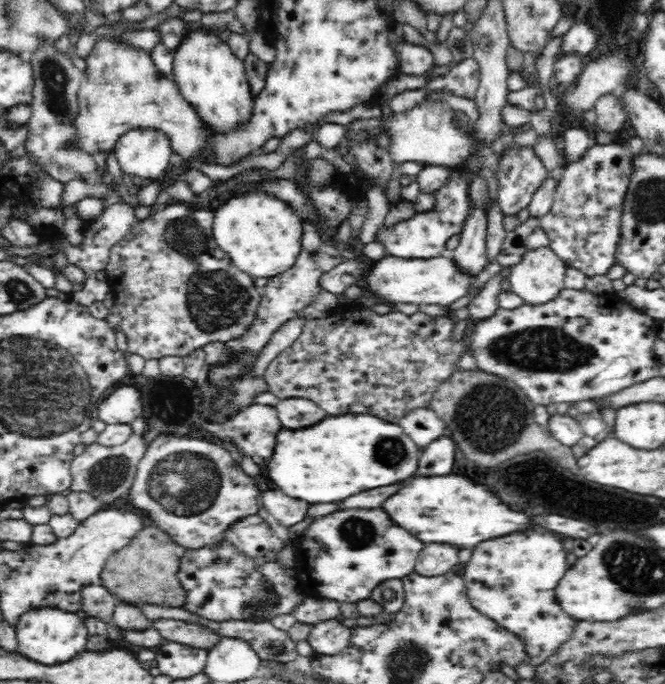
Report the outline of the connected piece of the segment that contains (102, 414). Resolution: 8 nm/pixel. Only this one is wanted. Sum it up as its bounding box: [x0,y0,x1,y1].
[96,384,142,425]

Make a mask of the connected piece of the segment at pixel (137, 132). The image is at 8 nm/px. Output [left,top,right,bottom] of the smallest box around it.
[111,129,172,182]

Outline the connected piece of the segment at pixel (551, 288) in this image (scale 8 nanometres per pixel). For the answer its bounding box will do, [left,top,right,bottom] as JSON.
[510,246,567,304]

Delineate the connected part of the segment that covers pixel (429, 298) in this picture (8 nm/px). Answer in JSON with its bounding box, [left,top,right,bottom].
[364,253,476,307]

